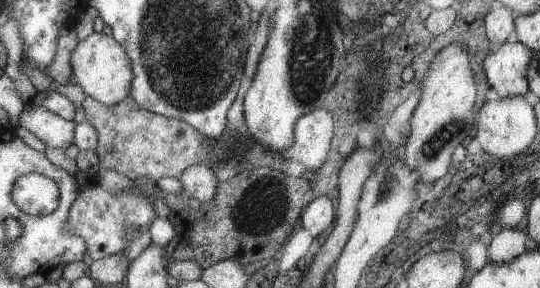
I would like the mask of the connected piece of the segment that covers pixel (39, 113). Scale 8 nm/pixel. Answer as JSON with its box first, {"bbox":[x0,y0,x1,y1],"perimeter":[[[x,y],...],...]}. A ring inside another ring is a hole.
{"bbox":[22,107,76,151],"perimeter":[[[46,107],[26,109],[22,115],[22,127],[50,149],[66,151],[76,141],[76,123],[50,113]]]}

